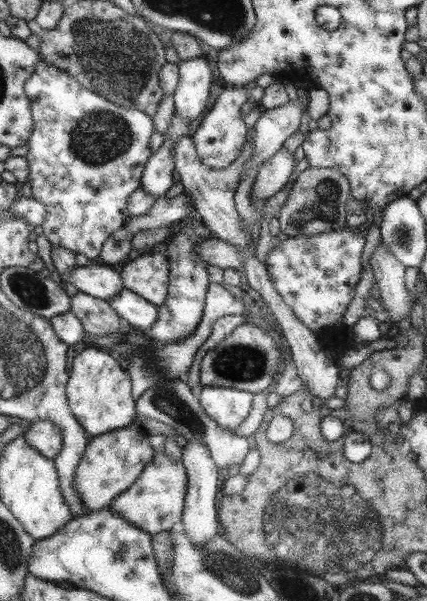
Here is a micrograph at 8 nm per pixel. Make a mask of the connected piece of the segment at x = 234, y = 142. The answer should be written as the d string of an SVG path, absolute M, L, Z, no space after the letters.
M226 86L214 100L214 106L210 108L210 112L201 118L199 126L191 135L197 157L210 170L226 168L238 156L244 144L244 130L246 130L240 108L248 100L244 87Z

